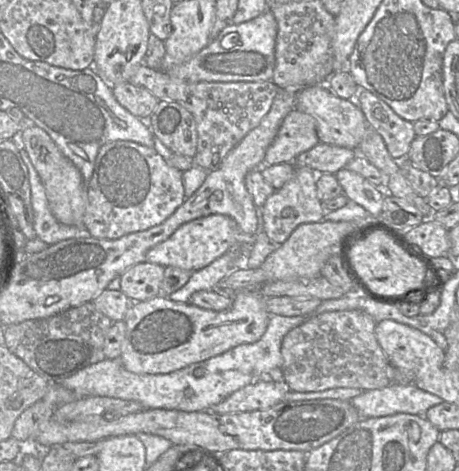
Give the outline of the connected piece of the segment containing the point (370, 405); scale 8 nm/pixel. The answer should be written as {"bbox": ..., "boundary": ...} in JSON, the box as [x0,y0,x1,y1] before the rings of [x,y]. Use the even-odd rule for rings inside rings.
{"bbox":[349,384,443,418],"boundary":[[[390,384],[381,389],[363,391],[349,400],[362,418],[377,418],[398,413],[425,416],[426,411],[443,400],[413,384]]]}

